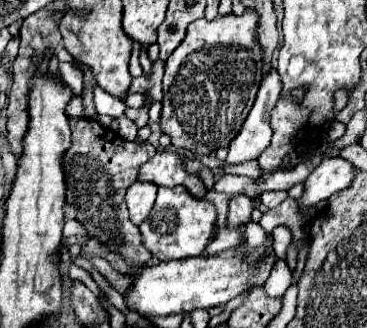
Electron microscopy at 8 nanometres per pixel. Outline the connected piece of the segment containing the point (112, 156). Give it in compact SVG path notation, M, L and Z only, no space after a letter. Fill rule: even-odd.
M69 117L69 125L73 133L71 147L63 155L67 205L83 211L83 215L75 215L75 219L81 221L93 237L107 243L113 251L119 251L125 259L131 259L133 265L145 265L153 255L141 243L139 227L133 225L127 217L125 189L133 179L137 179L141 163L155 155L155 147L149 141L127 141L113 129L103 127L93 119Z

